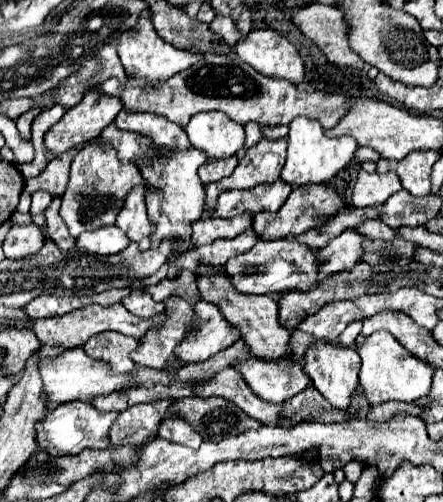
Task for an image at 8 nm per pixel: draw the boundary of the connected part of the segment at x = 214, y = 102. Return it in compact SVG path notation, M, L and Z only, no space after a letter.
M231 52L229 56L223 54L205 54L197 64L179 72L171 80L163 84L143 84L141 80L127 80L119 82L109 78L99 86L103 94L111 94L121 98L123 108L131 112L155 112L165 116L167 120L183 126L193 114L221 110L227 116L245 126L247 122L257 122L259 126L281 126L291 124L297 116L305 116L323 124L323 128L333 128L343 112L347 112L347 96L329 94L329 92L303 92L295 84L287 80L267 78L249 64L237 60L237 54Z

